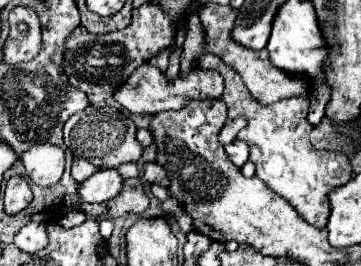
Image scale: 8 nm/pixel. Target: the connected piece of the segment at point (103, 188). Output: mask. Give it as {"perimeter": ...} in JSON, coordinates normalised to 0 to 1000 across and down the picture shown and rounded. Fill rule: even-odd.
{"perimeter":[[[271,639],[260,662],[216,699],[216,744],[227,759],[288,759],[316,744],[338,707],[338,662],[327,639]]]}

